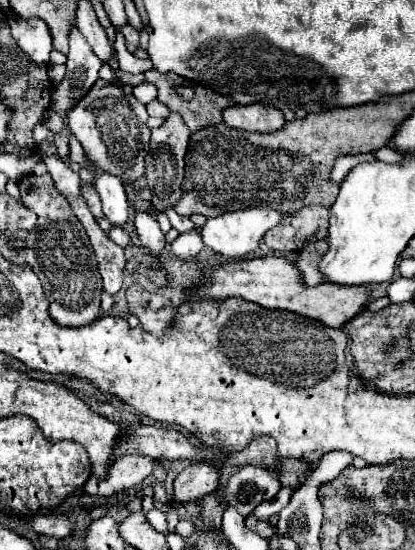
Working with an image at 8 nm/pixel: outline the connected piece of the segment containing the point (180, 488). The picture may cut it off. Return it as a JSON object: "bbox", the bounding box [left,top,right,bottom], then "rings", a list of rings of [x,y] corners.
{"bbox":[171,463,219,503],"rings":[[[195,463],[191,467],[185,467],[173,481],[171,503],[187,503],[191,499],[209,495],[217,487],[217,479],[219,469],[209,463]]]}

